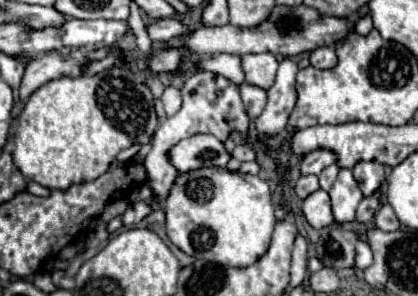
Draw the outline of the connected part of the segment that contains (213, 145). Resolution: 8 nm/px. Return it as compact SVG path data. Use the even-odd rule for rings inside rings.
M193 135L181 139L179 143L175 143L175 147L171 147L167 155L179 175L201 167L225 167L231 157L229 153L225 153L223 143L213 135Z

